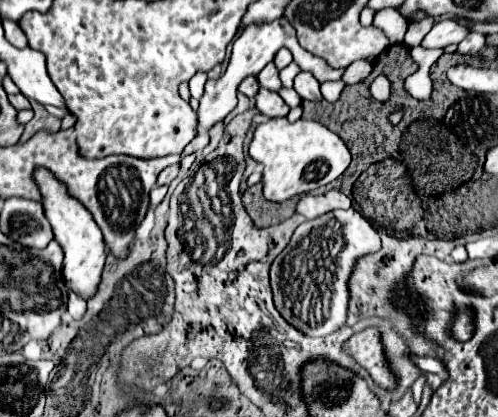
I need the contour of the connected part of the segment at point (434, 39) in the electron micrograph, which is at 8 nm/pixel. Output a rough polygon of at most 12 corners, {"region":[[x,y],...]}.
{"region":[[438,21],[422,47],[448,47],[470,33],[456,21]]}

